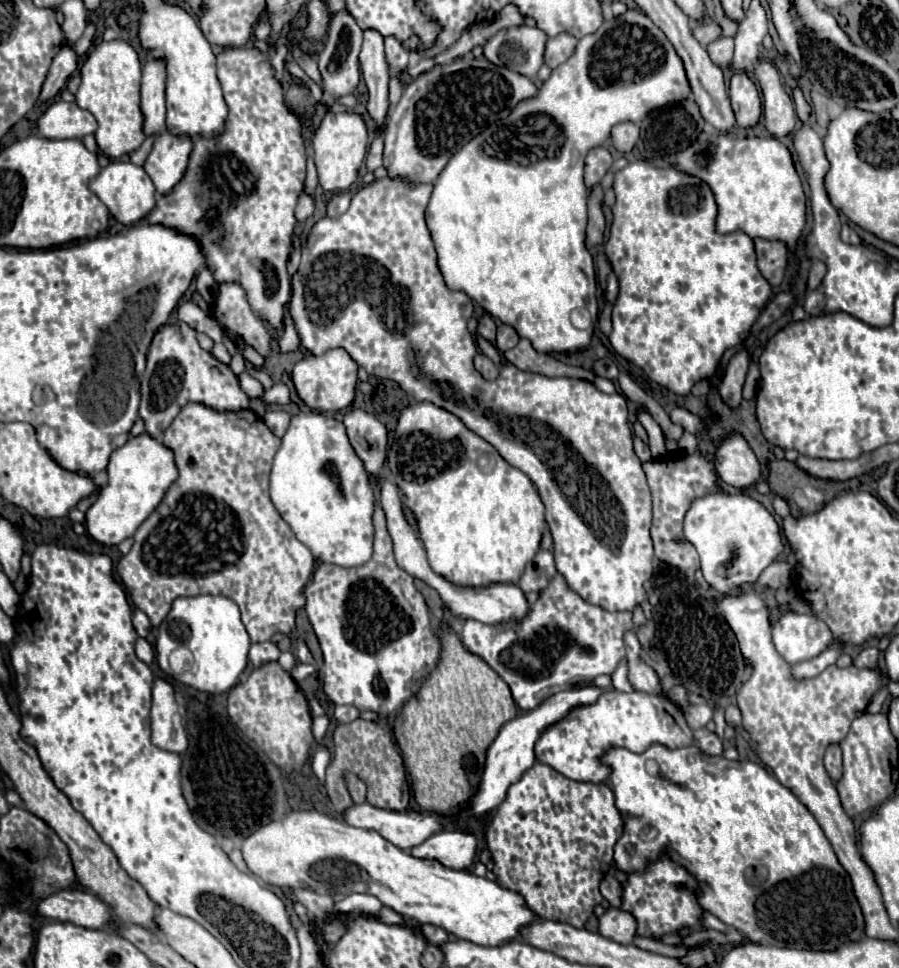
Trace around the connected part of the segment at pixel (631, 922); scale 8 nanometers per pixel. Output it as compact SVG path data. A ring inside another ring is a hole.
M611 908L599 918L599 934L619 944L631 944L635 936L635 918L619 908Z

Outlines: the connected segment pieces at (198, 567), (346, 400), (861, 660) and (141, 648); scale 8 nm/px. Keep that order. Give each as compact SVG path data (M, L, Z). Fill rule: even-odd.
M187 404L179 416L173 420L173 424L165 430L163 438L161 438L163 446L169 448L175 456L175 466L179 470L179 478L169 486L169 490L165 492L161 504L151 512L151 516L139 526L139 530L135 532L133 536L133 548L127 556L123 556L117 564L117 572L125 584L125 588L129 590L131 598L133 598L133 604L143 610L149 620L151 620L151 626L153 628L159 628L159 624L163 622L163 618L169 614L171 606L173 606L173 600L175 598L181 598L181 596L199 596L199 594L221 594L221 596L227 596L231 598L239 610L241 610L241 620L251 636L253 642L267 642L271 640L273 634L281 632L281 634L291 634L293 628L295 628L295 612L299 608L305 606L305 596L303 596L303 586L305 582L309 580L309 576L313 574L313 566L315 566L315 558L311 554L311 550L295 538L291 526L281 518L281 514L277 512L277 508L273 506L271 498L269 498L269 474L271 474L271 466L273 466L273 458L275 458L275 452L279 450L279 438L273 436L273 432L265 426L265 422L255 416L251 410L237 410L237 412L217 412L205 404Z
M333 348L333 350L327 350L323 356L309 356L297 362L293 368L293 382L299 398L309 408L321 410L321 412L337 412L353 404L357 380L359 380L357 372L359 372L359 366L349 356L349 352L343 348Z
M867 646L857 654L857 658L853 660L853 666L857 666L857 668L875 668L877 662L879 662L879 648Z
M138 637L135 641L136 656L146 664L150 665L155 659L155 650L145 638Z

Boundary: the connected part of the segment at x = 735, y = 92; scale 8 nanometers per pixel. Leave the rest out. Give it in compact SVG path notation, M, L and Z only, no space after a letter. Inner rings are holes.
M735 74L729 86L729 98L739 128L753 128L761 120L761 96L747 74Z

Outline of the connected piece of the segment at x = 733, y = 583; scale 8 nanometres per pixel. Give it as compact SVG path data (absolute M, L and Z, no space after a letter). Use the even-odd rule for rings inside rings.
M711 494L695 500L685 516L685 536L697 548L705 580L721 594L735 592L745 582L755 582L783 550L779 524L757 500L745 494Z

